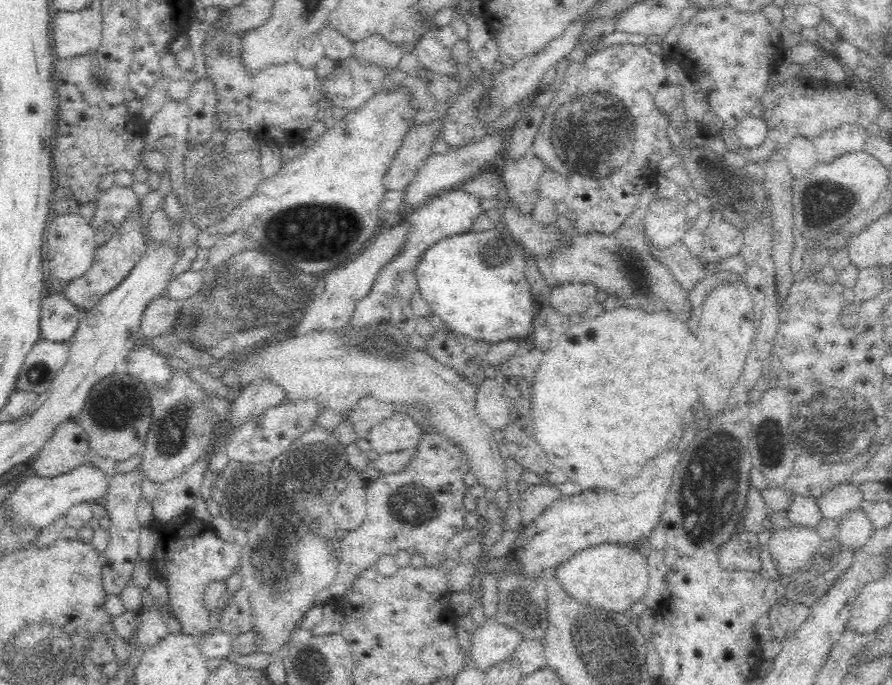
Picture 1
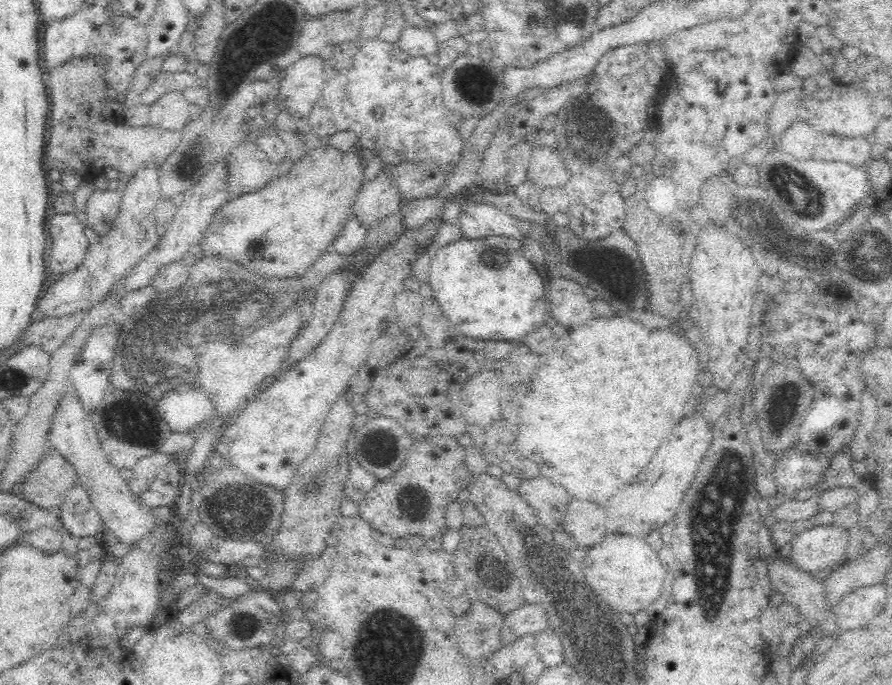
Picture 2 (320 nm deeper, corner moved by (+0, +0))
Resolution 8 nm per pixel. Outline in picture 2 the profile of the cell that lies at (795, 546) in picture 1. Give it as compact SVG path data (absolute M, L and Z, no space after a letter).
M834 526L806 530L800 537L793 539L787 559L797 569L811 574L824 569L837 569L845 563L848 538L848 530Z

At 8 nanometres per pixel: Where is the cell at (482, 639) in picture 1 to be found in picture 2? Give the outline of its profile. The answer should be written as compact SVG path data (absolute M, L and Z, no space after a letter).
M524 602L506 614L499 636L505 644L524 634L537 634L548 628L550 626L543 604Z

